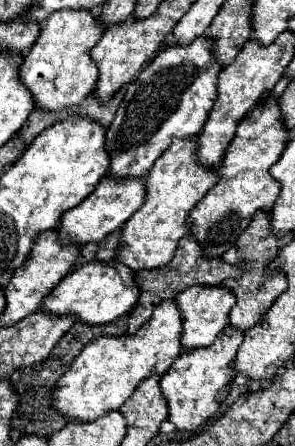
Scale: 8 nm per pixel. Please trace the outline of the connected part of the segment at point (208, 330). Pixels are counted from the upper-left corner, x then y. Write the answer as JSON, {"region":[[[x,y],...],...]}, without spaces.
{"region":[[[192,285],[186,291],[182,291],[180,295],[176,295],[176,301],[182,311],[182,323],[184,323],[182,347],[188,351],[188,349],[196,349],[196,347],[214,343],[218,333],[228,325],[228,315],[236,303],[236,297],[230,289],[220,287],[220,285]]]}

